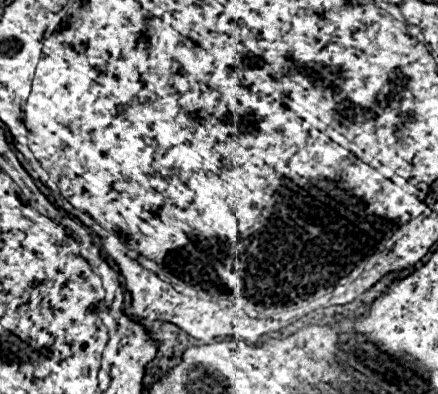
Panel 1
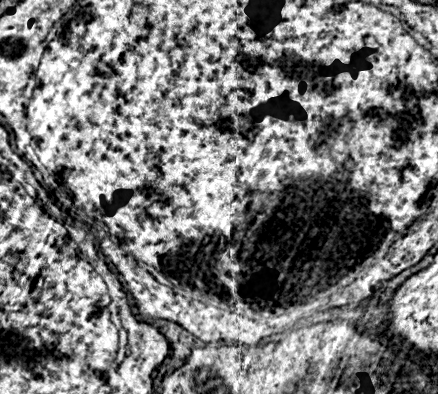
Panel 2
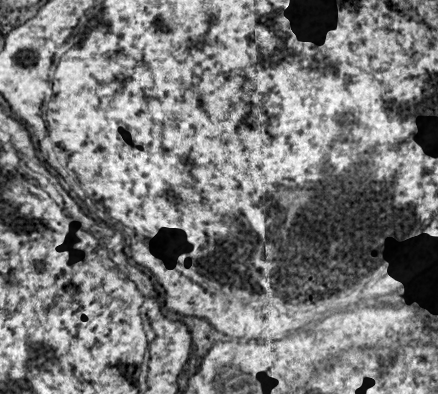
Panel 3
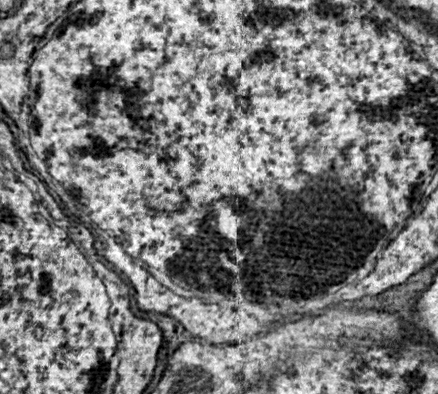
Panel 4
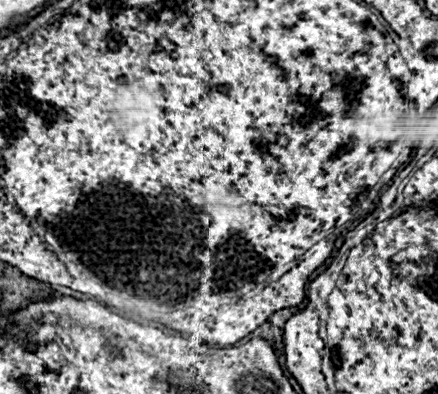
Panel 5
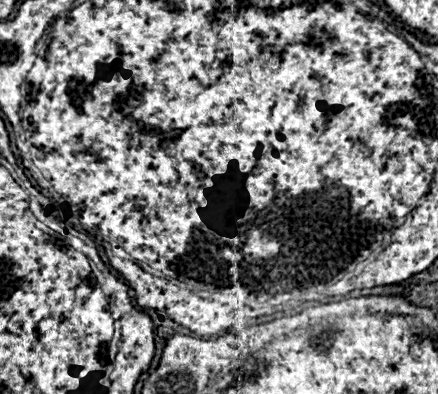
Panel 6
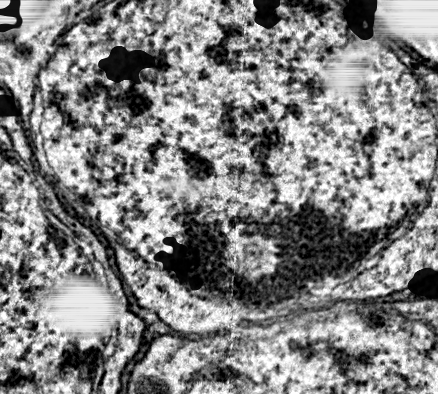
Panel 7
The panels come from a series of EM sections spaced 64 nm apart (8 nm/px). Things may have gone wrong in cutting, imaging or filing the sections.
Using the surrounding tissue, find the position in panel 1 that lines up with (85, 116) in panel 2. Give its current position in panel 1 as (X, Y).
(83, 115)

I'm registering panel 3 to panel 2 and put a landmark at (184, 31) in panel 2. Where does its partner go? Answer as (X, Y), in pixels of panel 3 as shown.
(202, 29)

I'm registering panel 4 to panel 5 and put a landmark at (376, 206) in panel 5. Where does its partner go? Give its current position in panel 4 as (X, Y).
(64, 214)

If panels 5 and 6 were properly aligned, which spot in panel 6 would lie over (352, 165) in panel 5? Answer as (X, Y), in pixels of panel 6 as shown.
(79, 168)

